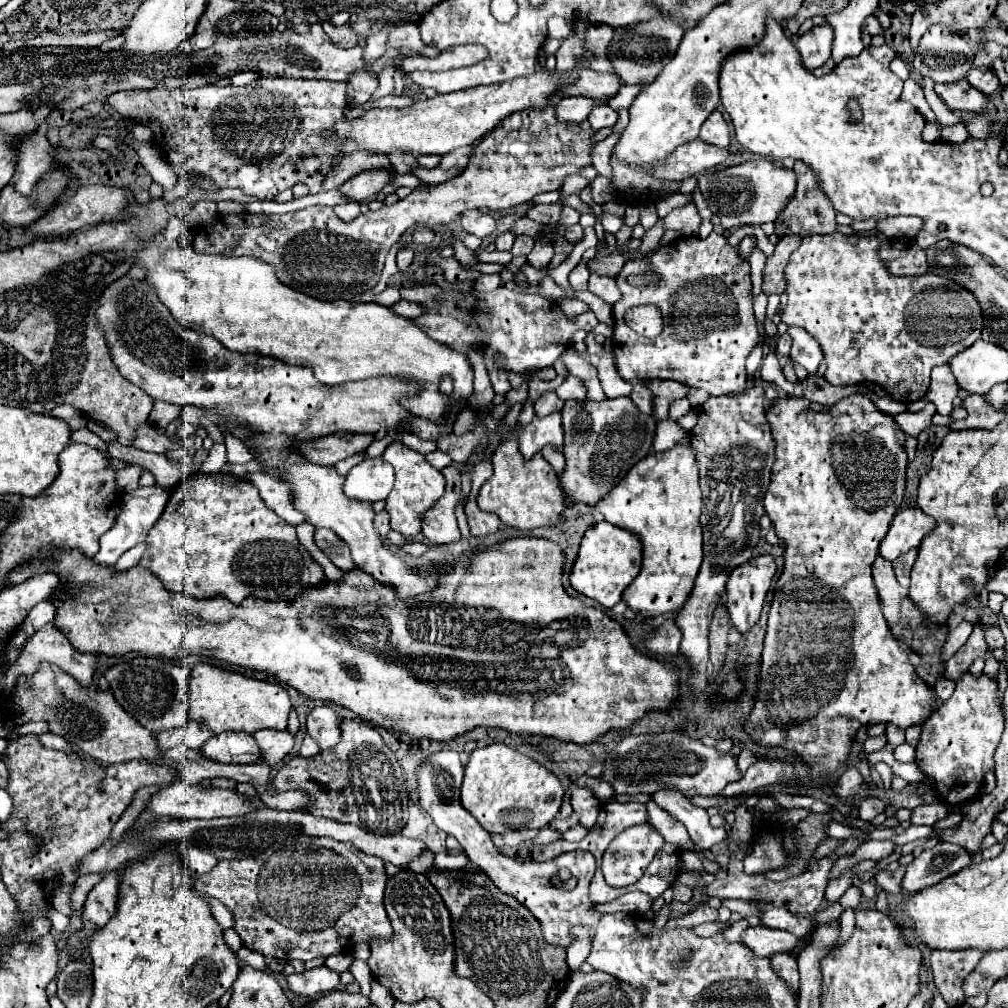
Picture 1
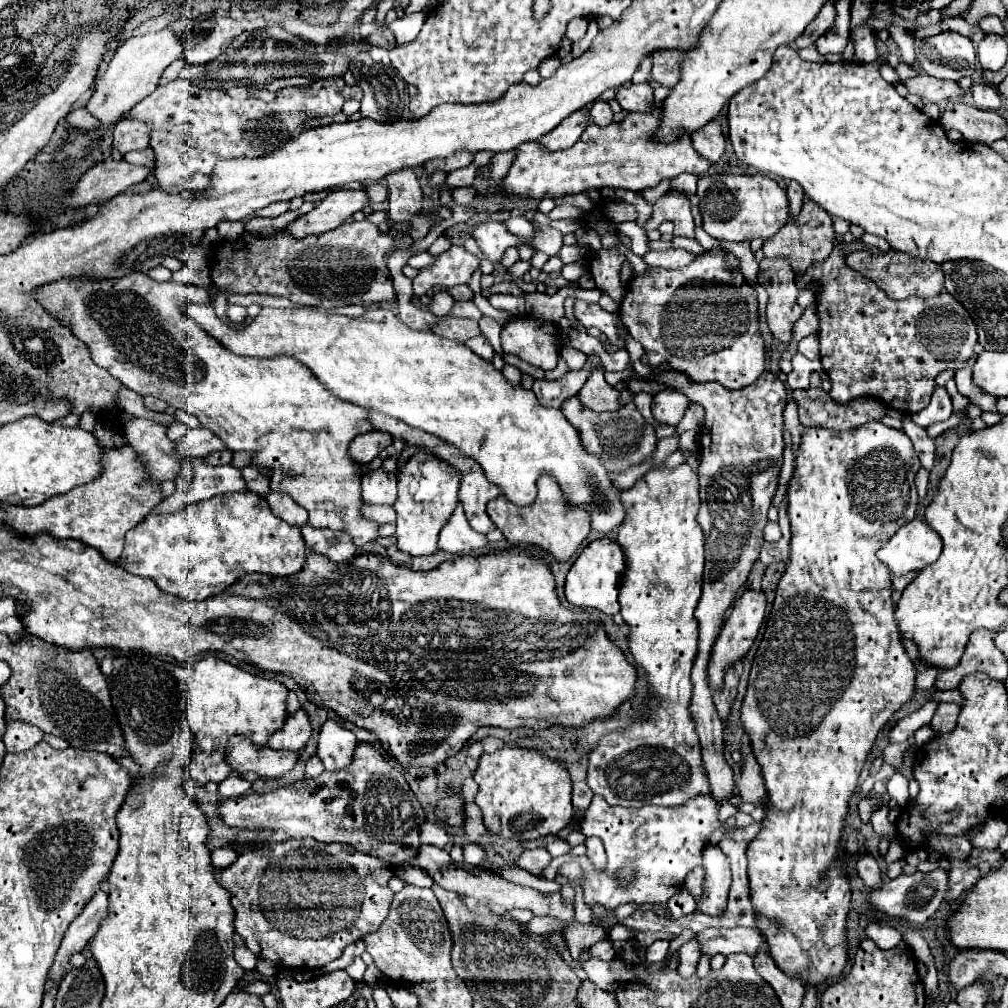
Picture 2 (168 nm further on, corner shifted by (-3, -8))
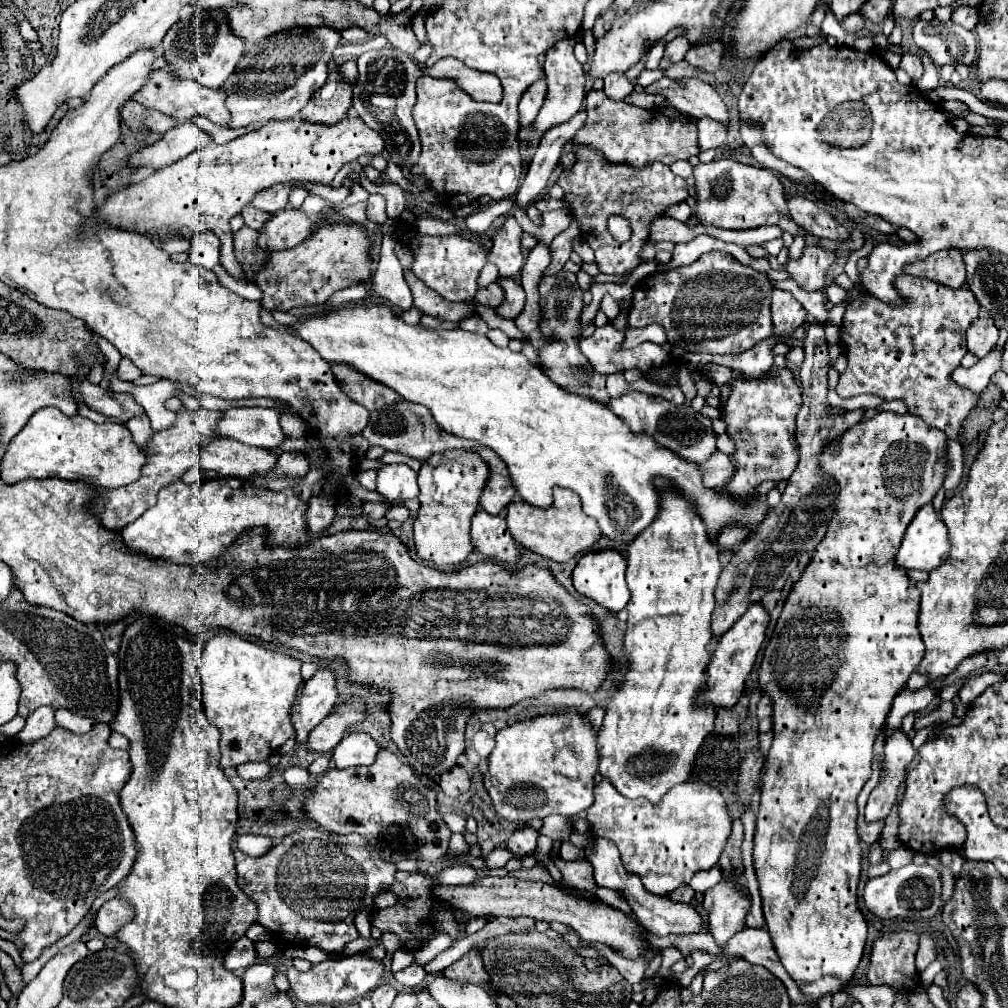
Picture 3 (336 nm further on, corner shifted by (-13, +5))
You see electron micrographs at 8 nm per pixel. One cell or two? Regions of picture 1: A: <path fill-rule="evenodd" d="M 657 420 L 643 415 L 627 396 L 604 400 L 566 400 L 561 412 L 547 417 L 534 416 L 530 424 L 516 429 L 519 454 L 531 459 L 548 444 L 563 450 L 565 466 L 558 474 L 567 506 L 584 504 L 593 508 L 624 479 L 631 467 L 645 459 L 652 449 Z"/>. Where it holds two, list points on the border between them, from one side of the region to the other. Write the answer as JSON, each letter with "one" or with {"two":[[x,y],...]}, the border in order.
{"A":{"two":[[561,412],[562,431],[563,449]]}}

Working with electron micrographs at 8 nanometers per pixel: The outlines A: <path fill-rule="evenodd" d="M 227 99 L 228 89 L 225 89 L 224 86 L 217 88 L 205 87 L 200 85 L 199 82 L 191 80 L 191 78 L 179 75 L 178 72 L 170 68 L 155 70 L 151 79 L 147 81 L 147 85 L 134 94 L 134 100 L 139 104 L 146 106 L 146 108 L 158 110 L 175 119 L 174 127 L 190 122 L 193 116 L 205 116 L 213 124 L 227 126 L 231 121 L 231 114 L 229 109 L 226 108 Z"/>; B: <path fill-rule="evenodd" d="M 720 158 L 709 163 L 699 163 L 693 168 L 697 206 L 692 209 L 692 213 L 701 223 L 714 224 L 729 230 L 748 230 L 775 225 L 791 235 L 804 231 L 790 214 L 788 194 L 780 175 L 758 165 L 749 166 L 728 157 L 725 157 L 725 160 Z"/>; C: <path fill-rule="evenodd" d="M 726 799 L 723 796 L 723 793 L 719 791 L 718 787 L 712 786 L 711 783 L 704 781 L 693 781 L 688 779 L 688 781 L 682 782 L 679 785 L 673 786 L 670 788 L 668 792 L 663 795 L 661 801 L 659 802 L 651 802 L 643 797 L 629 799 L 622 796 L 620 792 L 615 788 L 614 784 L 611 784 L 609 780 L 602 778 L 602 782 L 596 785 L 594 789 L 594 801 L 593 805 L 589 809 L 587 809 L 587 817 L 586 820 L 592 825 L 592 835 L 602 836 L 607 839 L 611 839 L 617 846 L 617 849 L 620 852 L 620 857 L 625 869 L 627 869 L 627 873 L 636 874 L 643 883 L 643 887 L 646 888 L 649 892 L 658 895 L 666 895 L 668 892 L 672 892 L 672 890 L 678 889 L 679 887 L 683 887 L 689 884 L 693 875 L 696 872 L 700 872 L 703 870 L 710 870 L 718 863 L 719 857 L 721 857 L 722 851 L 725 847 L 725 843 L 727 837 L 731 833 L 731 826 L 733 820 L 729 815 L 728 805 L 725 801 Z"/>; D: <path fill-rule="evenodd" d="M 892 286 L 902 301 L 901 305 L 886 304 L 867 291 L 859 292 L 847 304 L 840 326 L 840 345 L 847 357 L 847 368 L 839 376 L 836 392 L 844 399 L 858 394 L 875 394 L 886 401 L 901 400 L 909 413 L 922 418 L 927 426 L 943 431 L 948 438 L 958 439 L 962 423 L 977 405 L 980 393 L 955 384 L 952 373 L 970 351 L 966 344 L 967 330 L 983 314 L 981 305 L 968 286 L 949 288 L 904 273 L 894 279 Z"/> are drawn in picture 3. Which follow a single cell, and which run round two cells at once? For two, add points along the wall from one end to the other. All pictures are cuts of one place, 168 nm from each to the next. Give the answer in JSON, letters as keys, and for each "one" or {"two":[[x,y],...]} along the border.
{"A":"one","B":"one","C":"one","D":"one"}

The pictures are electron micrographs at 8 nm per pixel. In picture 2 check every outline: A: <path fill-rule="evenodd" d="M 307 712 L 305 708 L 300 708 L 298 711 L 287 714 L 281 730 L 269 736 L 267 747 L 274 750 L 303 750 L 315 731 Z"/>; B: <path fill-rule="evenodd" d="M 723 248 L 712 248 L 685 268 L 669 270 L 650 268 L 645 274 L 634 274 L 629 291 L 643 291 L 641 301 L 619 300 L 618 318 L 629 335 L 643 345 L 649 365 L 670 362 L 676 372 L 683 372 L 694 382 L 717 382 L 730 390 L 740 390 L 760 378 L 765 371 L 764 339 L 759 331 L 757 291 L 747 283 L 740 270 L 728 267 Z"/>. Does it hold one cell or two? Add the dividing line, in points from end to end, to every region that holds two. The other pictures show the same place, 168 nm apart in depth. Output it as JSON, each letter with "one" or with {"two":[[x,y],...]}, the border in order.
{"A":"one","B":"one"}

